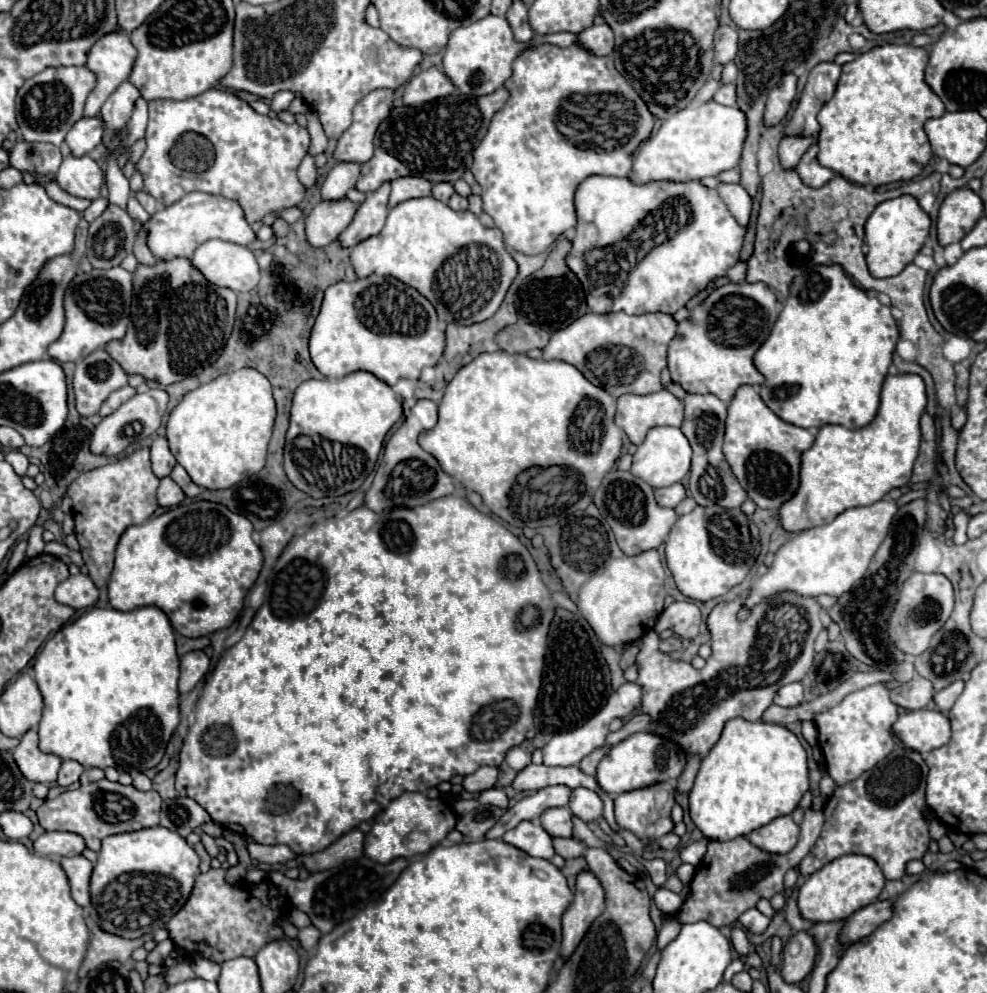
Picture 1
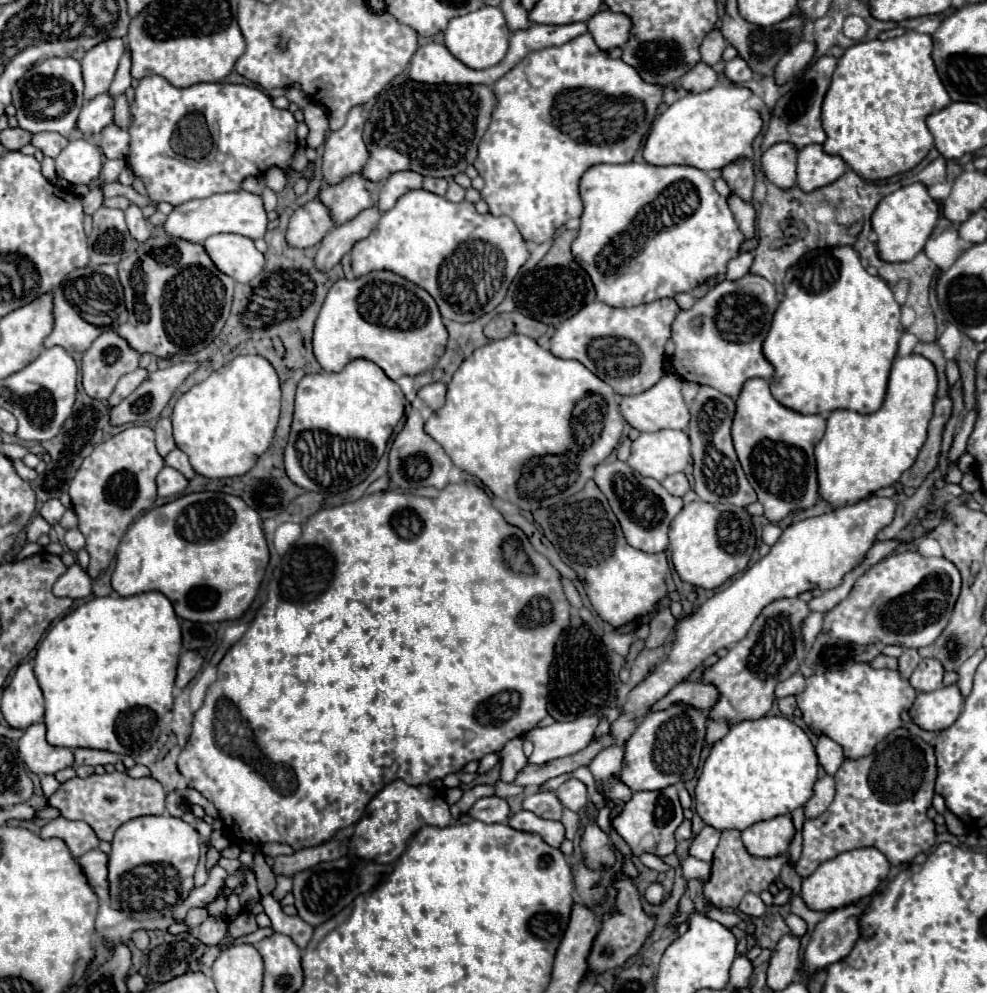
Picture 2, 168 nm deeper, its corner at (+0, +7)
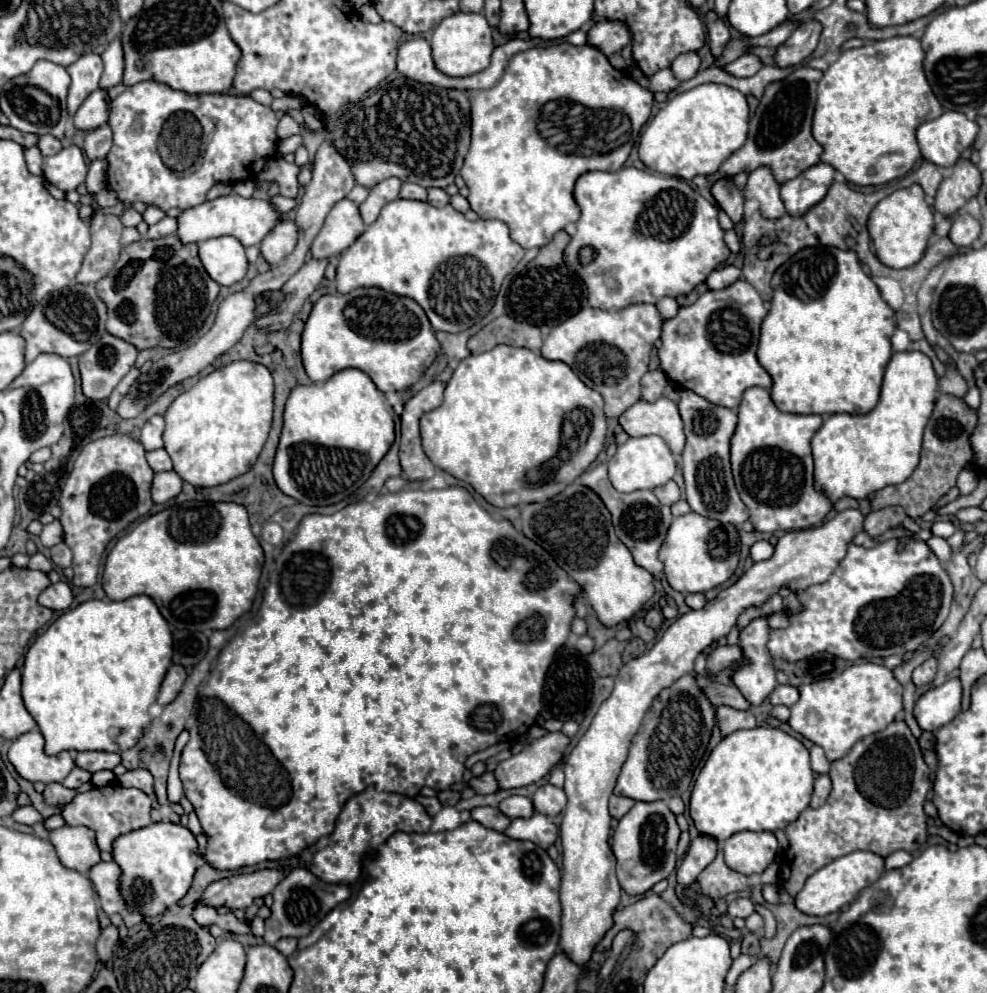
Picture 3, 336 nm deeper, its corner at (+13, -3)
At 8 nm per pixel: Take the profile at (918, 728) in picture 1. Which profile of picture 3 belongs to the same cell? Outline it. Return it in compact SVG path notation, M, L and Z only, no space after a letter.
M949 679L941 687L933 687L923 693L913 707L913 717L923 731L937 731L947 725L961 709L961 683Z

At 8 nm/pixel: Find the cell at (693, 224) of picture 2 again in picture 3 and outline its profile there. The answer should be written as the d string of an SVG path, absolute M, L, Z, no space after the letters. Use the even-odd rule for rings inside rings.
M623 167L615 173L589 171L575 183L575 201L581 209L581 217L577 221L577 233L571 237L563 259L565 265L583 279L589 291L589 305L595 309L613 313L635 303L657 303L661 297L687 295L731 255L723 241L717 209L683 179L635 167ZM581 247L591 247L595 251L593 261L587 265L579 261Z

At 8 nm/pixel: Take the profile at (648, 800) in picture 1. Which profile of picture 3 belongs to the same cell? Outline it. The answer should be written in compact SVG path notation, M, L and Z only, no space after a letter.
M637 801L629 809L629 813L621 817L617 829L613 831L611 849L617 859L617 879L629 895L643 895L657 881L669 877L669 873L677 865L675 849L679 833L681 829L675 821L675 815L671 813L665 801L653 801L653 803Z

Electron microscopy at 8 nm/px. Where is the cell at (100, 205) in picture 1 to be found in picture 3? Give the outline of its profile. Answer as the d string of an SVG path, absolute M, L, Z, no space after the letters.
M123 209L123 213L119 215L119 219L121 219L121 223L123 223L125 227L135 227L137 223L143 221L141 215L139 215L137 211L133 211L133 209Z

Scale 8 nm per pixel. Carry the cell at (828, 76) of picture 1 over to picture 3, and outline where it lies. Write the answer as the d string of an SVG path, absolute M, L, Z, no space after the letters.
M805 65L805 67L797 67L783 81L771 83L763 93L753 119L749 121L749 135L747 135L745 145L739 151L735 151L723 163L723 167L713 177L709 177L709 181L719 179L721 175L733 177L739 171L753 171L761 165L767 165L771 167L775 179L779 183L785 183L801 175L811 165L819 163L821 145L811 135L811 119L813 119L813 109L815 109L815 99L817 99L815 89L821 75L823 71Z

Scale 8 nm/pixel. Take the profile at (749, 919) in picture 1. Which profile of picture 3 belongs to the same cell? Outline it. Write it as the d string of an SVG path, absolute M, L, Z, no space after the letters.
M737 897L737 899L729 901L729 905L727 905L727 915L729 915L729 917L747 919L753 911L755 911L755 909L753 909L753 901L747 899L747 897Z

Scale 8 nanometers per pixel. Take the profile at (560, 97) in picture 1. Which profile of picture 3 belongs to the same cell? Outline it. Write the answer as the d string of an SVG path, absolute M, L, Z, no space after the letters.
M563 43L557 47L537 47L533 51L523 51L521 55L513 55L513 59L509 61L509 67L505 69L505 75L501 77L501 81L495 87L489 91L471 91L469 99L471 99L471 147L469 147L469 153L465 155L465 163L461 169L461 177L465 179L465 183L469 187L467 201L481 219L503 221L509 227L511 239L515 243L519 243L523 249L547 245L557 231L561 231L567 223L575 223L579 219L579 207L573 199L573 185L575 185L577 177L587 171L619 171L623 167L623 163L627 161L627 157L639 137L639 131L647 123L651 109L653 109L653 93L649 93L647 89L637 85L623 71L613 69L601 51L597 51L591 45L575 47L569 43Z

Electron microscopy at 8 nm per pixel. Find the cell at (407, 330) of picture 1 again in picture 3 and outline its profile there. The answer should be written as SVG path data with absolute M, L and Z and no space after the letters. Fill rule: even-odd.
M379 287L353 289L347 295L319 297L311 309L301 339L303 367L311 381L327 381L341 369L357 367L367 373L383 393L407 389L417 383L435 361L437 353L439 341L435 339L435 331L423 309L413 299L389 295ZM393 299L403 311L393 305ZM363 327L367 327L367 331L371 329L369 335L363 333Z

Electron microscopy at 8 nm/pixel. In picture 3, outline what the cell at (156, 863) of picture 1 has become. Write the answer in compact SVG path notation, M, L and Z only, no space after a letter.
M171 821L151 823L137 831L119 835L113 841L113 861L119 865L119 893L125 907L133 913L145 913L145 917L157 917L167 907L181 901L193 881L195 869L201 865L197 855L195 835Z

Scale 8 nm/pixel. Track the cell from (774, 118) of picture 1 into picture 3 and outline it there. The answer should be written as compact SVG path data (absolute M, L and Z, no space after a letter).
M815 19L801 23L793 31L793 35L783 45L777 47L775 65L777 67L791 67L791 65L799 65L801 61L805 61L815 51L819 33L821 33L821 25Z

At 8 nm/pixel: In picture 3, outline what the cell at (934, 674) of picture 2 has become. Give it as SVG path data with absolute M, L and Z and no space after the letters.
M931 657L931 659L923 661L923 663L913 671L913 675L911 675L911 681L913 681L915 689L919 689L919 687L923 687L923 685L929 685L929 683L935 679L937 669L939 669L937 659Z

